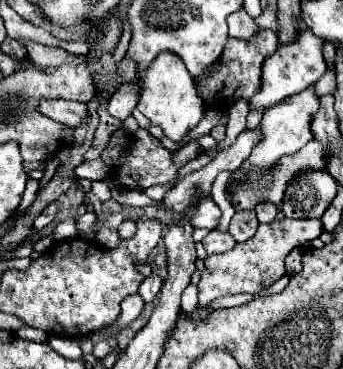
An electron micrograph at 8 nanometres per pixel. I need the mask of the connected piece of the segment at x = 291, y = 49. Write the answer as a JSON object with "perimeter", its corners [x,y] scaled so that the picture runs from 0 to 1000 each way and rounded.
{"perimeter":[[[886,81],[886,87],[875,87],[875,98],[857,119],[816,125],[805,146],[793,146],[781,163],[770,163],[770,184],[764,184],[770,217],[764,217],[758,249],[729,271],[729,298],[752,298],[752,293],[776,298],[781,287],[910,233],[950,195],[950,168],[939,157],[939,114],[945,114],[939,103]]]}

